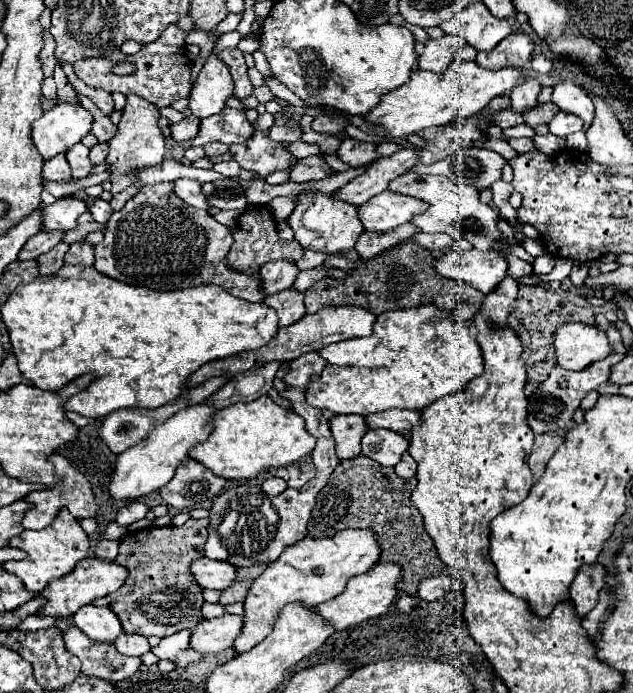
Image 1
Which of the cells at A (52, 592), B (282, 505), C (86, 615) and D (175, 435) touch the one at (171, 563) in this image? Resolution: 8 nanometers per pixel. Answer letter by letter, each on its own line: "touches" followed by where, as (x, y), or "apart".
A: touches (120, 586)
B: touches (206, 536)
C: touches (113, 612)
D: apart

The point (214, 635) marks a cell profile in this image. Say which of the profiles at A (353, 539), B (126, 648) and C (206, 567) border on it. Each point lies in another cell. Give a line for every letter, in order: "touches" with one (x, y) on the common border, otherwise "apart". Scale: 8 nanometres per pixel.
A: touches (239, 633)
B: apart
C: apart

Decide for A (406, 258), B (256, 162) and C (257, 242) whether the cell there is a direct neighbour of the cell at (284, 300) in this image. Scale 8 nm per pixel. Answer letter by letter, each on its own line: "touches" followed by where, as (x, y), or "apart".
A: touches (303, 303)
B: apart
C: apart

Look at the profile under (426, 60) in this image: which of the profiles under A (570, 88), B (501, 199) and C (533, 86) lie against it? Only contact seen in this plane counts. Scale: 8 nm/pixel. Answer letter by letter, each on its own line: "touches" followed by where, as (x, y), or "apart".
A: apart
B: apart
C: apart

